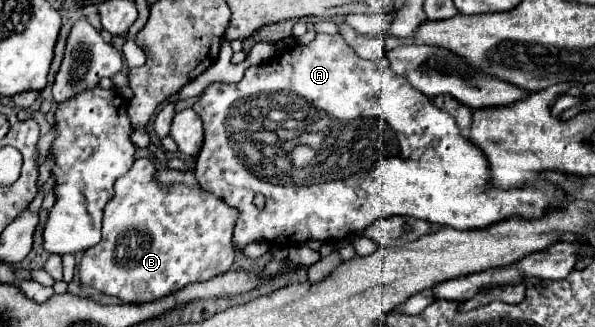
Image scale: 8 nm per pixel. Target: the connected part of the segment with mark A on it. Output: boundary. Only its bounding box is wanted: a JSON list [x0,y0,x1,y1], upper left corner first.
[192,34,560,250]

